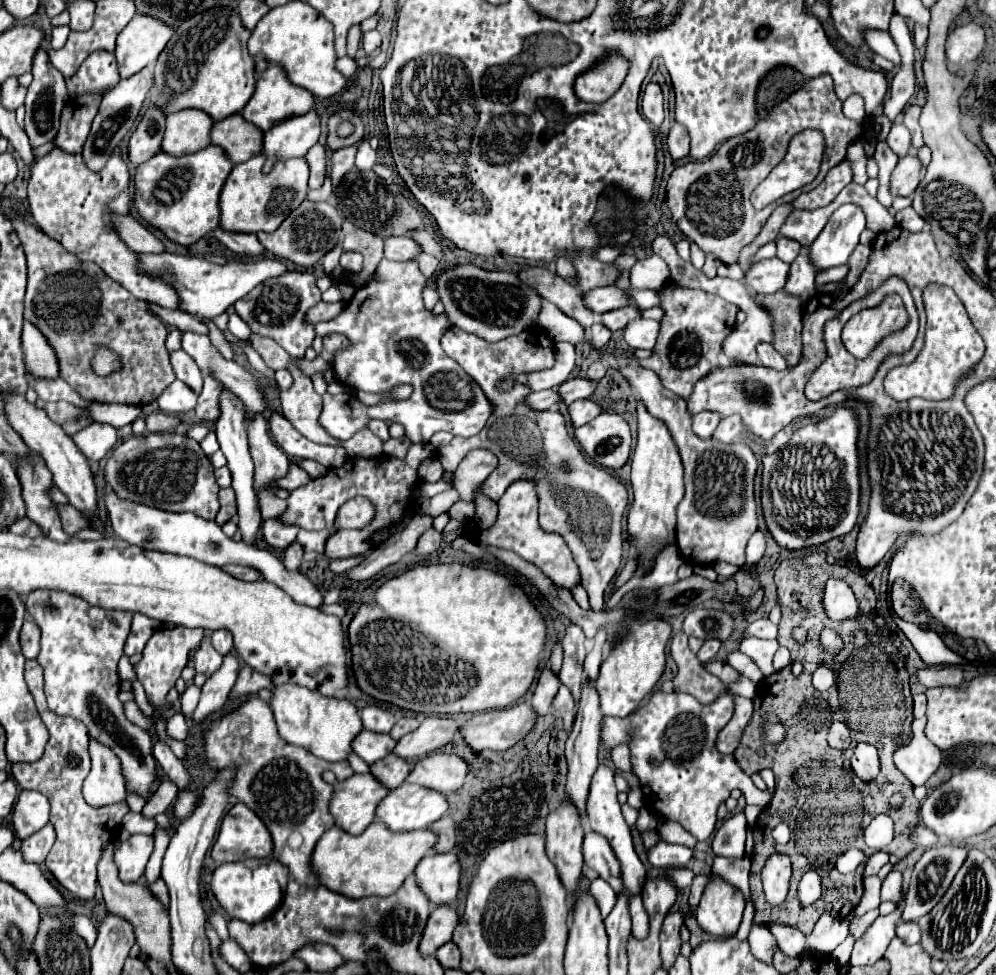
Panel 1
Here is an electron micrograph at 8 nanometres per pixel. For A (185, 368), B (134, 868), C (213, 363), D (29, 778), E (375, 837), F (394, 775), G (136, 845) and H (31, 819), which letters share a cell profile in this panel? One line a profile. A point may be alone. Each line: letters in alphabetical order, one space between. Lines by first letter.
A
B G
C
D
E
F
H

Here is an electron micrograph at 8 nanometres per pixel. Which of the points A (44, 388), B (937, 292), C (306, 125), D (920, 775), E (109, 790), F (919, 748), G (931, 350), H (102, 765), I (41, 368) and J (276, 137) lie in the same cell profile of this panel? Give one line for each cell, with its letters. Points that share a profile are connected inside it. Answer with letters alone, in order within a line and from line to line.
A
B G
C J
D F
E H
I

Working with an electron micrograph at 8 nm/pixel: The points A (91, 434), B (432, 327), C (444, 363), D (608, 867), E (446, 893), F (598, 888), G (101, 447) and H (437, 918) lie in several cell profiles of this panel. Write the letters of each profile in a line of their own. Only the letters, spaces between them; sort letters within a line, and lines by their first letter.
A G
B C
D
E
F
H

